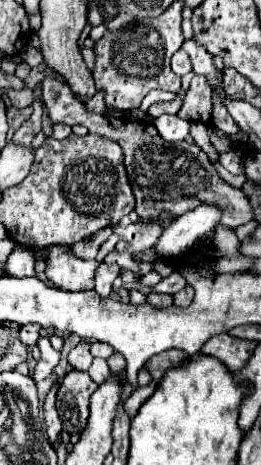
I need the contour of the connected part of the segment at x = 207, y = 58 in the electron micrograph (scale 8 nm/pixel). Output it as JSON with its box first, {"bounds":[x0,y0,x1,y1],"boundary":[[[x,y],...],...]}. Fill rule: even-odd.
{"bounds":[182,39,224,97],"boundary":[[[192,39],[192,41],[184,41],[182,49],[190,55],[190,59],[192,59],[192,67],[194,67],[194,73],[200,73],[200,75],[208,77],[210,87],[216,87],[216,89],[220,91],[220,95],[224,97],[224,91],[222,91],[222,87],[220,87],[222,73],[214,67],[214,63],[212,63],[212,55],[208,55],[208,53],[204,51],[204,47],[200,47],[194,39]]]}

